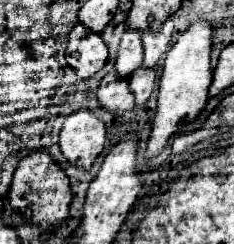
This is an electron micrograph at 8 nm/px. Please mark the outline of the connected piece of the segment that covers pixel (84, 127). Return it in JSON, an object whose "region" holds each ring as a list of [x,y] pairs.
{"region":[[[88,108],[66,116],[60,132],[60,148],[74,166],[90,168],[106,144],[106,126]]]}

